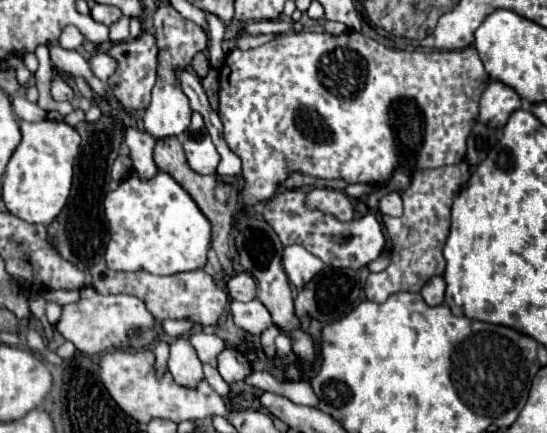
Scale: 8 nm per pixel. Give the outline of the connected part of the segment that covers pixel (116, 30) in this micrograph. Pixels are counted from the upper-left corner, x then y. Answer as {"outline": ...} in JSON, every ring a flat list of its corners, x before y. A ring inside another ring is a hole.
{"outline":[[121,17,119,21,115,21,111,25,111,41,119,43,119,41,127,41,129,39,129,17]]}

